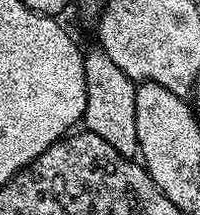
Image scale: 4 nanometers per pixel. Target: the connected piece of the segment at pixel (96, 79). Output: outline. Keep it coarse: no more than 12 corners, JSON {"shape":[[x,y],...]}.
{"shape":[[87,51],[89,134],[135,159],[137,85]]}

